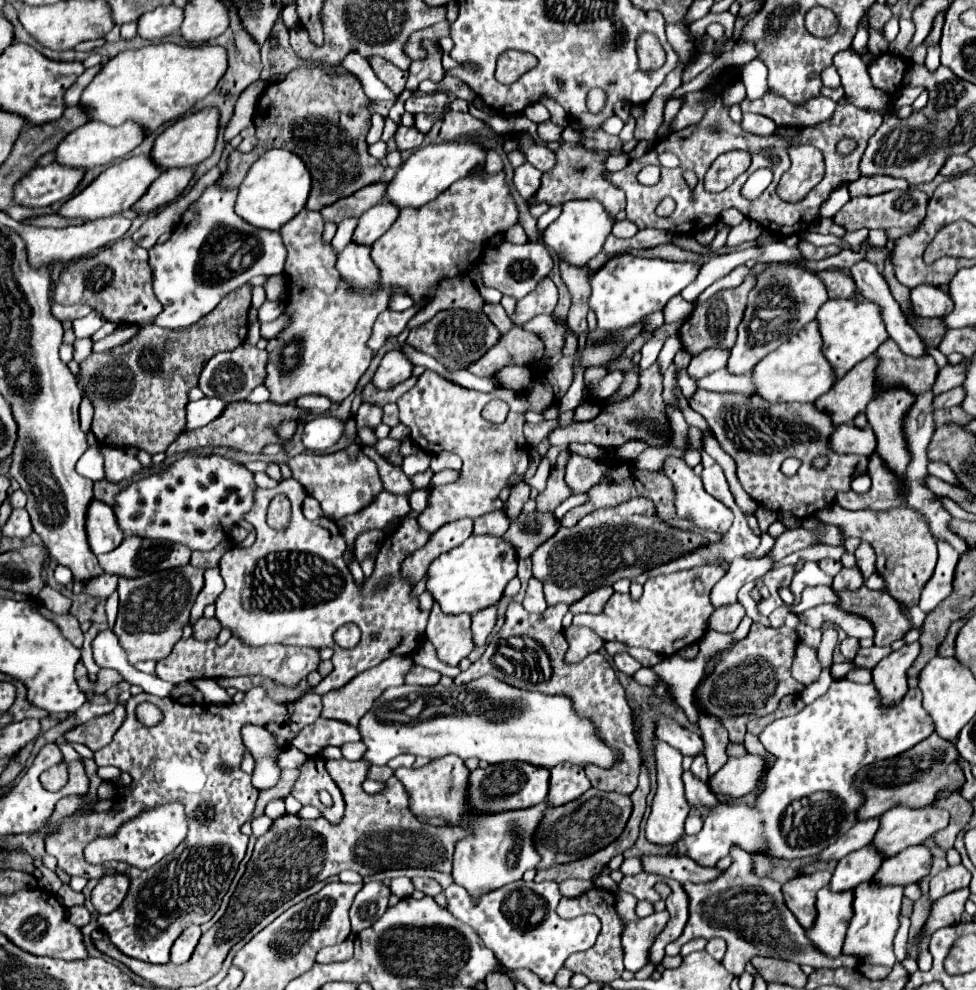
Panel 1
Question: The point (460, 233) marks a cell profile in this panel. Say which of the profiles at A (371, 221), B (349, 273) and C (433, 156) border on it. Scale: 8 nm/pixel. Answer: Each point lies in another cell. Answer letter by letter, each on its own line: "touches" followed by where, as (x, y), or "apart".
A: touches (388, 229)
B: touches (375, 265)
C: touches (437, 196)

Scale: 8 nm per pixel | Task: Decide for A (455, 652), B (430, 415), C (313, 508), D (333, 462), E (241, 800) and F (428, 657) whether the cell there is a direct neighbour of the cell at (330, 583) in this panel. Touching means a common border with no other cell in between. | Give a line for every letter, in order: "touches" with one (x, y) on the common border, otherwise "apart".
A: touches (426, 623)
B: touches (422, 527)
C: touches (304, 515)
D: touches (299, 483)
E: touches (315, 693)
F: touches (418, 647)

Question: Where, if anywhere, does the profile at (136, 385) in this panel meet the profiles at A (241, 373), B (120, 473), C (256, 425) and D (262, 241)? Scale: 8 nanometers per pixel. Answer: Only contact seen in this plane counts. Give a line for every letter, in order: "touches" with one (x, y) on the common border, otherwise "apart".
A: touches (213, 356)
B: touches (113, 446)
C: touches (175, 440)
D: touches (201, 318)

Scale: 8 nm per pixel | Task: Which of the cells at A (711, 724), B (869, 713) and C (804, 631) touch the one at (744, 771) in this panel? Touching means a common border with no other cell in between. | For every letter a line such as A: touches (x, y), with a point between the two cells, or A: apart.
A: touches (720, 767)
B: touches (766, 772)
C: apart

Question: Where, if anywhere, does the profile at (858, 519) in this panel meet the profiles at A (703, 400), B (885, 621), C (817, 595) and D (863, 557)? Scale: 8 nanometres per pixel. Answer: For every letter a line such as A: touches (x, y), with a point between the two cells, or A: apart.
A: touches (823, 507)
B: touches (893, 597)
C: apart
D: touches (873, 551)

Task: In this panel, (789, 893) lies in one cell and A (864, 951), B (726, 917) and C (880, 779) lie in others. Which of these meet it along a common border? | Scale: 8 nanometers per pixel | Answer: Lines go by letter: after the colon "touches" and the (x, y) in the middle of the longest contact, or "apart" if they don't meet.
A: apart
B: touches (791, 910)
C: apart

